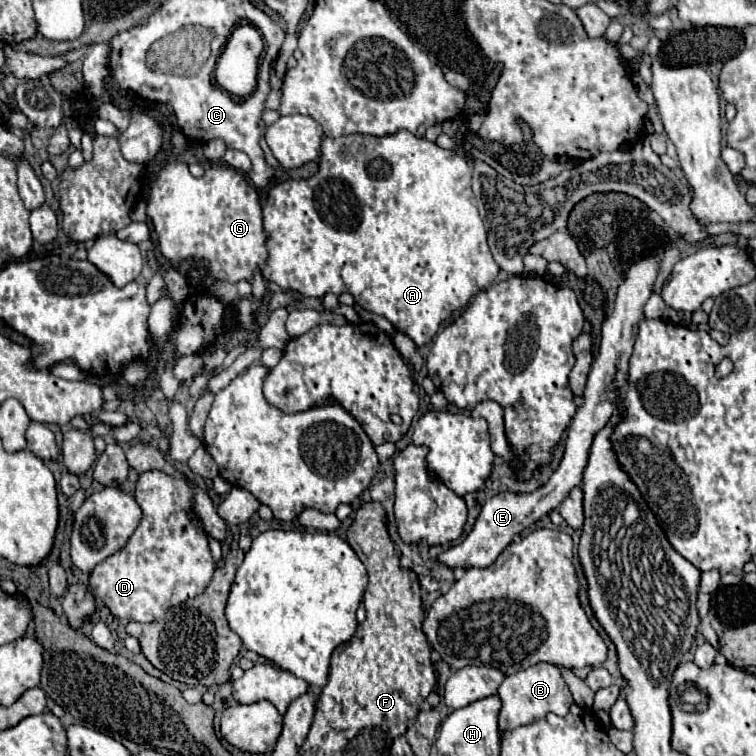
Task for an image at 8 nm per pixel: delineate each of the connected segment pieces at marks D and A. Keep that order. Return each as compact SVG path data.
M161 469L145 471L143 475L139 475L135 497L139 501L139 507L143 509L143 519L139 527L119 551L115 551L113 555L97 563L89 575L89 587L93 595L99 601L103 601L109 607L111 615L117 617L123 625L127 625L129 621L153 623L153 621L163 619L171 607L177 607L185 603L187 599L201 595L205 587L209 585L215 571L207 535L203 533L203 525L195 523L191 517L195 503L193 503L191 481L187 479L187 475L179 477L173 473L165 473Z
M399 129L393 135L345 135L345 137L323 137L321 141L321 163L319 171L311 179L299 179L299 181L285 181L275 185L269 195L267 203L263 207L263 229L267 233L265 247L267 247L267 263L263 269L263 277L267 281L277 283L283 291L295 291L303 297L323 297L325 293L351 293L355 303L359 303L363 309L373 311L387 321L393 323L393 327L401 333L405 333L417 347L427 345L441 323L459 307L465 307L481 289L491 285L499 273L499 265L495 265L491 251L487 247L487 229L483 225L483 219L479 217L479 211L475 207L475 195L471 189L471 165L459 157L455 151L447 151L437 147L435 143L415 137L413 133Z

